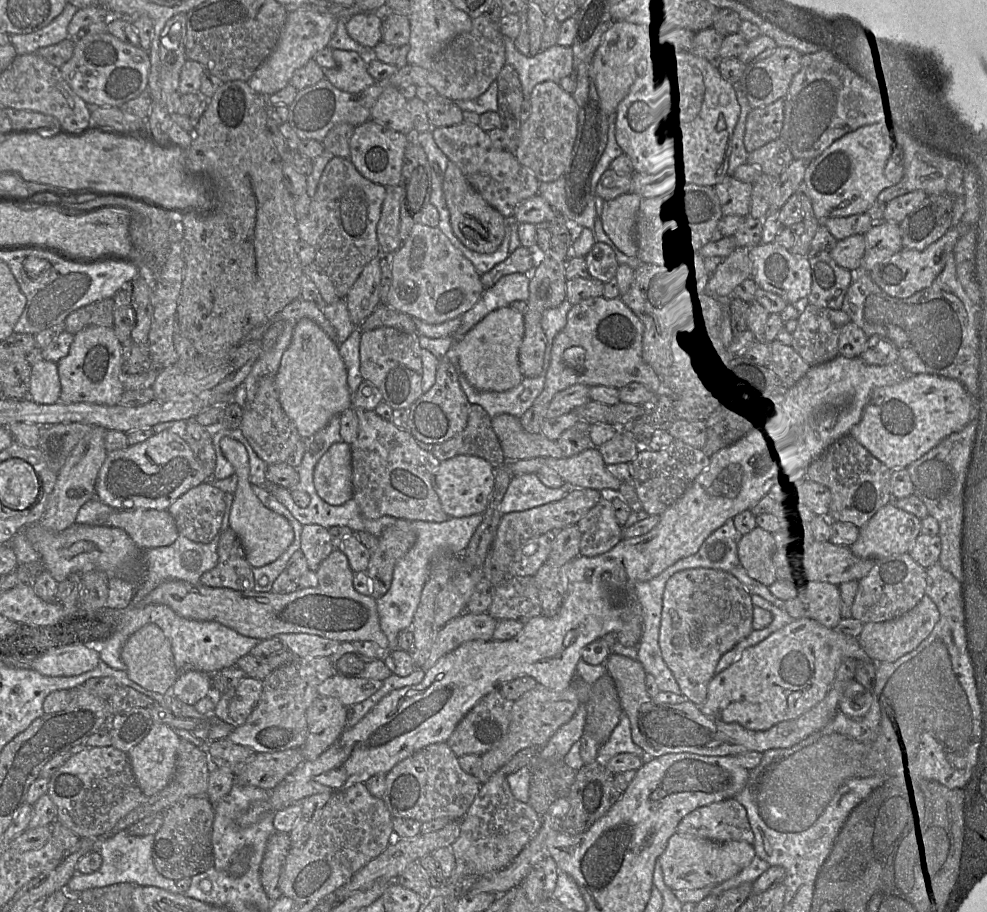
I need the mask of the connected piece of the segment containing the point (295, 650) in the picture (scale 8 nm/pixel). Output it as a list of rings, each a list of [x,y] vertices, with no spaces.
[[[284,633],[276,636],[294,658],[330,657],[340,642],[307,633]]]

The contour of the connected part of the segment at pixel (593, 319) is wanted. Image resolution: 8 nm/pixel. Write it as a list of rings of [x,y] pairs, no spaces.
[[[602,295],[572,305],[565,327],[553,340],[543,391],[520,418],[523,429],[528,433],[539,433],[552,398],[575,384],[620,389],[631,382],[640,382],[658,395],[661,378],[643,360],[643,333],[640,319],[619,297],[606,298]]]

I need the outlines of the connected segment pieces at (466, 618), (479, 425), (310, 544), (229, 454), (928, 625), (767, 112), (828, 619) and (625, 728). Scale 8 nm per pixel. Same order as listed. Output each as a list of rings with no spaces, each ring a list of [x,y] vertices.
[[[465,612],[452,619],[435,632],[429,656],[421,667],[422,670],[426,672],[442,656],[467,641],[491,641],[497,622],[487,613],[471,614]]]
[[[478,405],[470,407],[467,425],[460,434],[440,444],[420,443],[420,446],[440,462],[459,455],[470,455],[485,459],[494,468],[507,463],[493,430],[492,418]]]
[[[318,524],[302,527],[300,551],[303,552],[311,571],[316,571],[321,562],[334,550],[327,528]]]
[[[230,437],[220,440],[220,448],[234,467],[238,484],[229,513],[229,528],[239,537],[246,559],[253,568],[265,566],[278,559],[294,540],[294,530],[282,515],[267,508],[256,496],[249,481],[249,458],[246,448]]]
[[[925,594],[912,609],[896,619],[864,624],[858,640],[870,653],[871,658],[879,664],[892,663],[914,650],[928,637],[938,620],[939,610],[931,598]]]
[[[783,99],[763,108],[751,109],[745,121],[743,142],[746,150],[752,152],[780,138],[783,121]]]
[[[805,582],[799,585],[791,599],[783,603],[783,608],[794,619],[815,620],[829,628],[837,628],[840,623],[839,586],[828,582]]]
[[[622,715],[609,739],[600,746],[596,763],[606,764],[611,758],[622,753],[634,754],[642,758],[644,763],[650,759],[646,757],[643,749],[632,740],[630,722],[625,715]]]

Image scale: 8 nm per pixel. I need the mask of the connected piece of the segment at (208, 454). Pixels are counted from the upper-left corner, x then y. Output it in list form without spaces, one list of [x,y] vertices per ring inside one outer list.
[[[195,418],[170,421],[168,430],[179,435],[192,449],[208,480],[213,477],[216,466],[216,455],[212,445],[210,429],[200,425]]]

